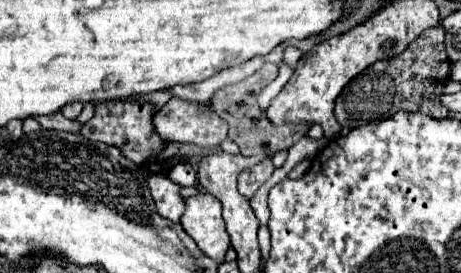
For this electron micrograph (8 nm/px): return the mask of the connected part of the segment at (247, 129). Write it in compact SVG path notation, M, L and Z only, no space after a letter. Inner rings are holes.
M263 64L263 68L257 70L253 76L217 90L213 100L211 100L213 110L229 124L229 138L239 144L243 156L259 156L259 154L277 152L277 150L289 150L295 142L299 142L303 136L307 136L307 132L311 128L311 124L281 124L281 126L275 126L265 116L265 112L259 110L257 96L275 78L277 78L277 64Z

